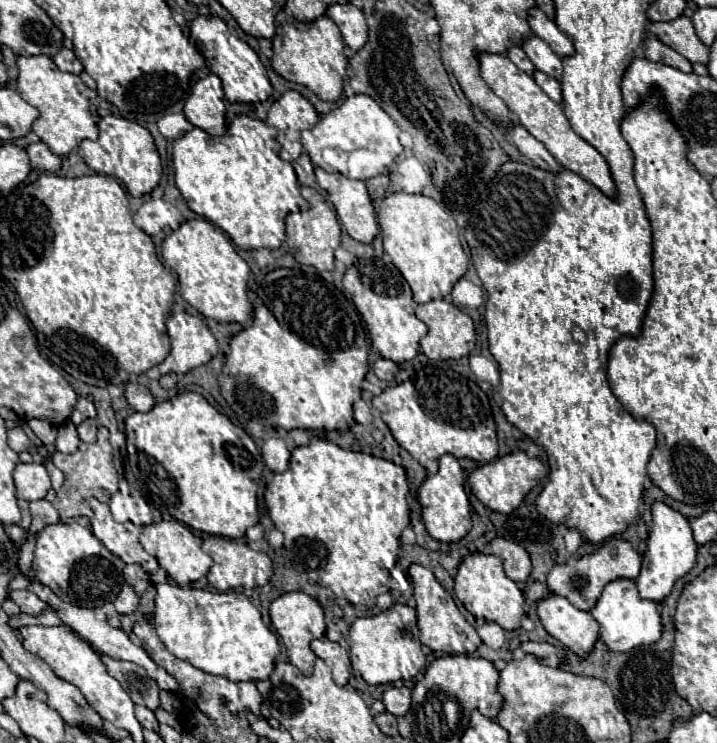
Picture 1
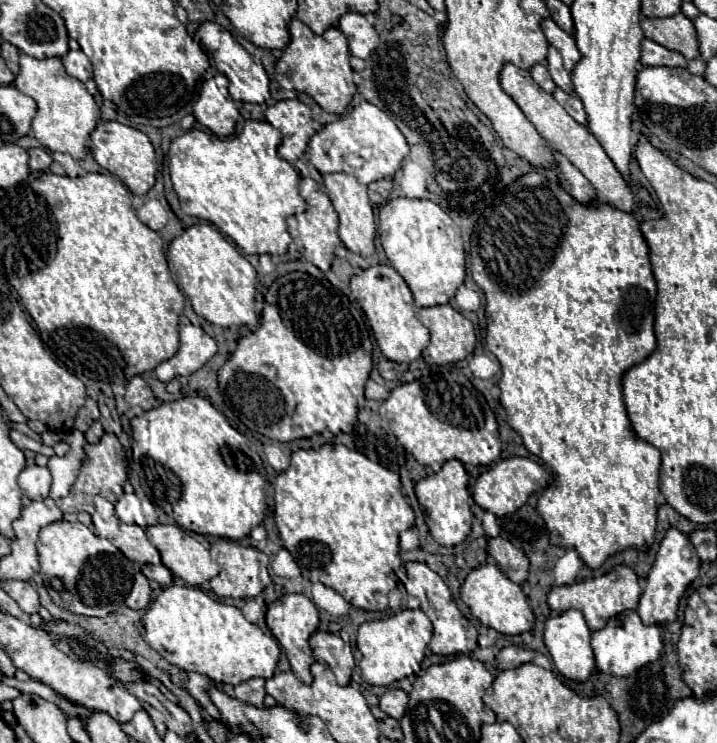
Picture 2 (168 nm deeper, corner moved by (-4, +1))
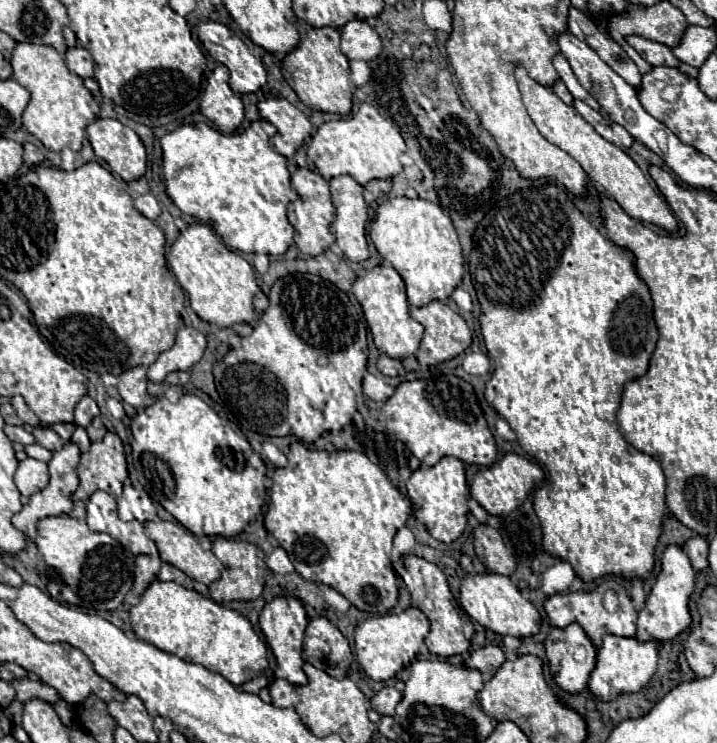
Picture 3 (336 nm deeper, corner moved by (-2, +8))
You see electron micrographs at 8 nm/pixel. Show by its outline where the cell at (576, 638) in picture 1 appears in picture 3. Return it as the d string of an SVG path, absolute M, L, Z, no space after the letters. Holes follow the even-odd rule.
M572 623L566 629L552 627L552 631L546 639L546 655L548 655L550 673L560 689L564 689L568 693L582 693L588 687L590 673L596 665L596 649L594 649L592 641L586 637L586 633L582 631L582 627L578 627L576 623Z

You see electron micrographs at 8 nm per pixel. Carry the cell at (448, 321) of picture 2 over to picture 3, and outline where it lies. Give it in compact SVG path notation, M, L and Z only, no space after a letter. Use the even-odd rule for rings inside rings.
M432 301L424 307L412 307L410 315L412 315L412 319L416 319L426 329L424 339L420 343L420 349L416 353L416 359L420 361L420 365L438 365L442 361L454 359L460 353L464 353L464 349L468 349L472 343L472 333L468 329L466 321L442 301Z

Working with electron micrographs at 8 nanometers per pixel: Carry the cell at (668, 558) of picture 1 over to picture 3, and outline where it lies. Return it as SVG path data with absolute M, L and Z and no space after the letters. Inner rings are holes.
M678 545L666 547L662 555L662 571L652 587L652 593L646 599L644 609L638 615L638 631L636 631L638 641L670 641L690 627L692 615L690 615L688 603L694 591L694 579L696 579L696 573L690 565L690 559L682 551L682 547Z

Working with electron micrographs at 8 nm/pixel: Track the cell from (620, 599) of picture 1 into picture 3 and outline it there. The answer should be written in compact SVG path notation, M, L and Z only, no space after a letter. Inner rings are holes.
M606 635L602 649L598 651L598 657L596 657L596 669L590 675L588 689L600 701L614 701L622 693L636 693L656 673L656 661L658 661L656 643L652 643L652 641L640 643L636 639Z

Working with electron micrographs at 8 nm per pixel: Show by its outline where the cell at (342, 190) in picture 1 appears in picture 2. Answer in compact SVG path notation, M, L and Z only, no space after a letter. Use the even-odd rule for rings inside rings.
M324 174L324 186L326 194L330 196L338 216L340 216L340 228L338 236L342 238L344 246L360 256L370 256L374 254L374 236L376 236L376 220L374 220L374 210L368 200L368 188L360 184L354 176L350 174Z

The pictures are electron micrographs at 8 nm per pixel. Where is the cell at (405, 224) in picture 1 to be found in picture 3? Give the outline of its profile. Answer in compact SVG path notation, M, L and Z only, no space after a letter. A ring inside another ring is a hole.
M396 197L384 201L370 227L370 239L382 259L390 261L406 285L408 303L412 307L442 301L462 283L464 257L456 237L456 229L444 211L432 201Z

